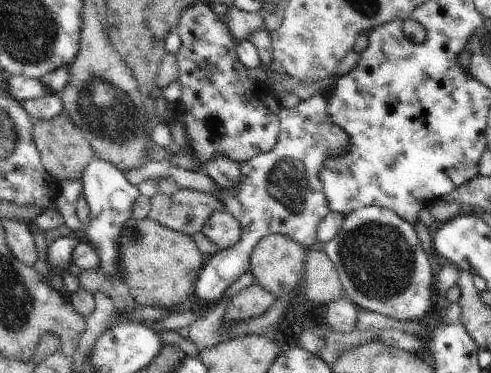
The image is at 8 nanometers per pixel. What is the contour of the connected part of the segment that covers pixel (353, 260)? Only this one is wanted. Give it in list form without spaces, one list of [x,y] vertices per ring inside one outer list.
[[[369,206],[346,214],[339,233],[326,243],[325,251],[335,265],[341,280],[343,296],[356,306],[369,311],[376,311],[399,321],[421,320],[435,308],[435,286],[433,270],[429,257],[421,247],[415,224],[405,221],[390,209]]]

